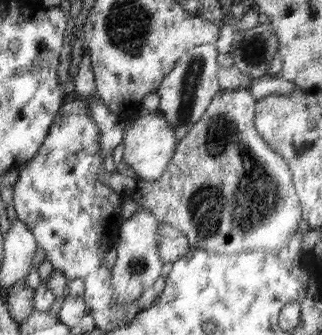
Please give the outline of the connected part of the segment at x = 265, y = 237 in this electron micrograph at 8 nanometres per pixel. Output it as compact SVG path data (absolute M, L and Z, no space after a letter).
M237 88L230 90L221 90L213 97L212 103L208 106L206 113L197 121L194 127L187 133L186 137L178 141L177 150L174 153L174 159L171 160L170 167L163 172L163 176L159 180L153 182L136 179L137 199L133 196L125 195L122 204L123 220L130 219L137 211L146 210L154 214L154 217L161 223L167 223L176 227L183 235L189 239L191 248L207 250L207 252L215 252L218 254L241 254L243 252L252 252L253 250L261 250L263 252L277 252L279 248L286 247L286 243L290 243L291 237L295 235L295 227L301 219L303 213L300 199L295 195L293 187L294 175L291 175L290 165L287 165L285 158L273 149L265 141L261 139L262 135L255 131L257 125L253 125L253 109L256 109L257 101L251 95L250 91L245 88Z

